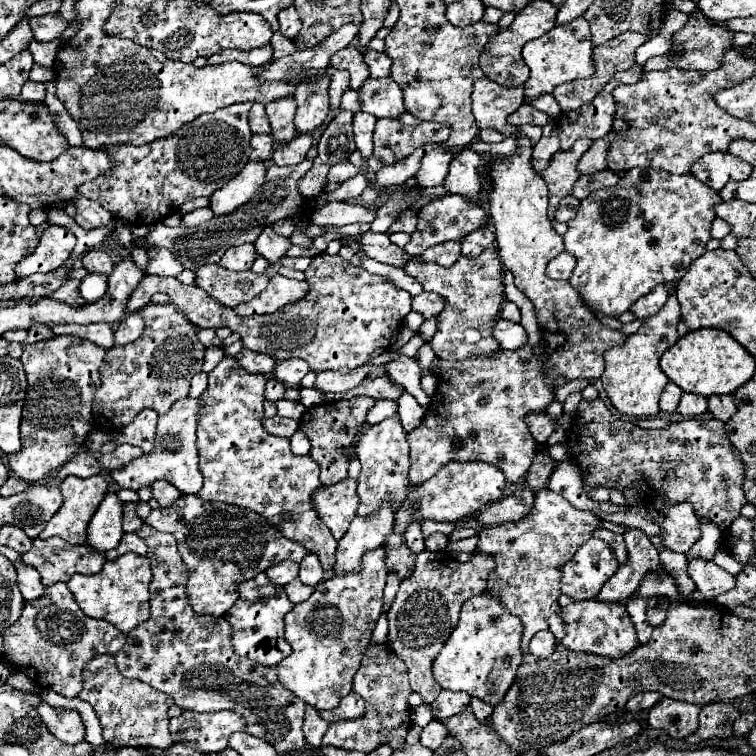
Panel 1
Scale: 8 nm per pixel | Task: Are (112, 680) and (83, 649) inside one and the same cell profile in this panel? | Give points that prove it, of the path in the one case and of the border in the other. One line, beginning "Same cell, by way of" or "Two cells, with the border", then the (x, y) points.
Two cells, with the border (78, 697), (83, 688), (82, 674), (84, 666), (92, 658), (100, 654), (115, 655)

